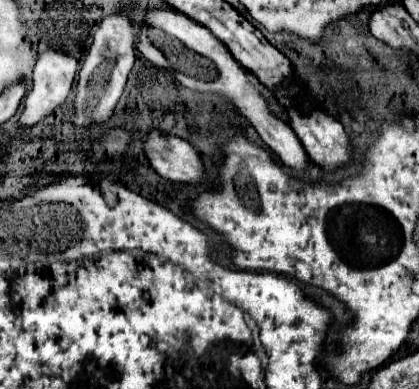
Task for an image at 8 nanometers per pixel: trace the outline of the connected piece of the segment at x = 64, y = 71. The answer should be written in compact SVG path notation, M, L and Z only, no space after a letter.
M58 51L42 53L32 71L32 85L24 97L24 111L20 115L18 127L32 127L38 121L42 121L46 115L50 115L54 109L58 109L72 91L76 69L78 69L78 61L66 53L58 53Z

